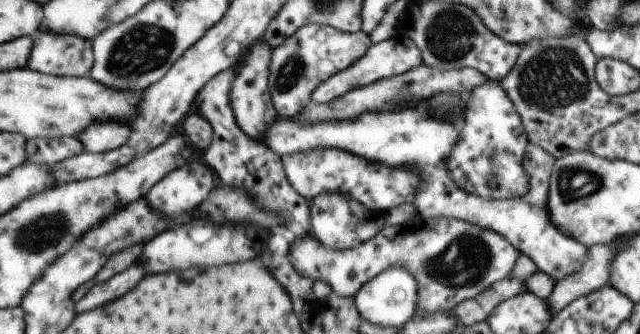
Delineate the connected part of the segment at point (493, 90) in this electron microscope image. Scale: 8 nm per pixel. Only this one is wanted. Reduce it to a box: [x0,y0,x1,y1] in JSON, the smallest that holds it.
[445,80,528,199]

